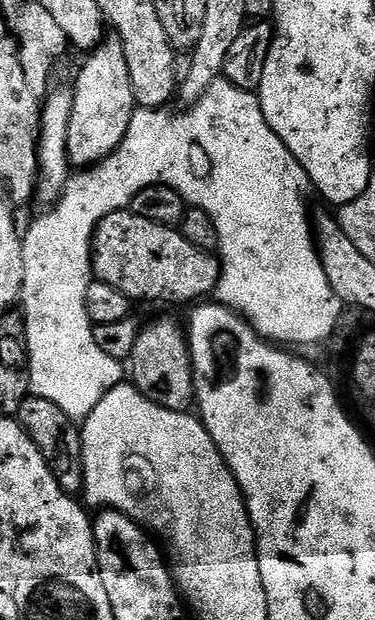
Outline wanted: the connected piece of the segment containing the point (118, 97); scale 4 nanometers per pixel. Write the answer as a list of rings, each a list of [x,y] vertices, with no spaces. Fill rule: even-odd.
[[[105,36],[104,42],[83,60],[84,66],[76,77],[72,92],[74,107],[68,128],[68,160],[73,166],[80,165],[76,167],[91,167],[105,161],[122,143],[137,104],[120,36]]]

